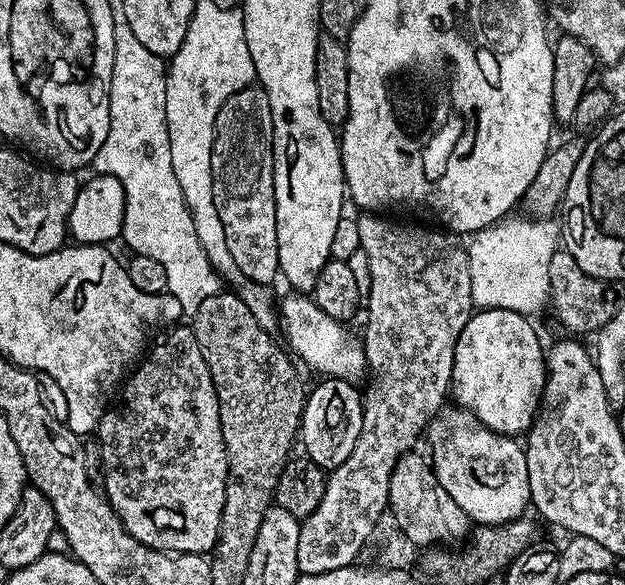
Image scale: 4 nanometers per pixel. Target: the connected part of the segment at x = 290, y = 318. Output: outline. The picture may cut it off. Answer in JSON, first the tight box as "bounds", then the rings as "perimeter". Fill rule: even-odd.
{"bounds":[278,293,367,381],"perimeter":[[[290,293],[278,305],[278,325],[291,347],[289,350],[312,370],[319,371],[319,376],[358,381],[362,374],[367,374],[366,350],[362,348],[359,336],[346,331],[345,322],[328,317],[324,309],[314,304],[313,298],[302,293]]]}

